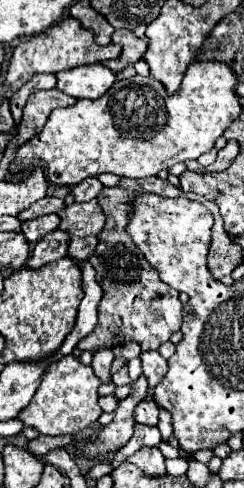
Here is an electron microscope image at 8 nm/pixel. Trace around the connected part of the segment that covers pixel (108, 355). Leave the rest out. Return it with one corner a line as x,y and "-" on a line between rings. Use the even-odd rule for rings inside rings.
100,349
100,353
94,353
92,367
94,367
94,373
102,379
102,383
110,383
110,379
112,379
112,375
110,375
112,361
114,361
112,349

